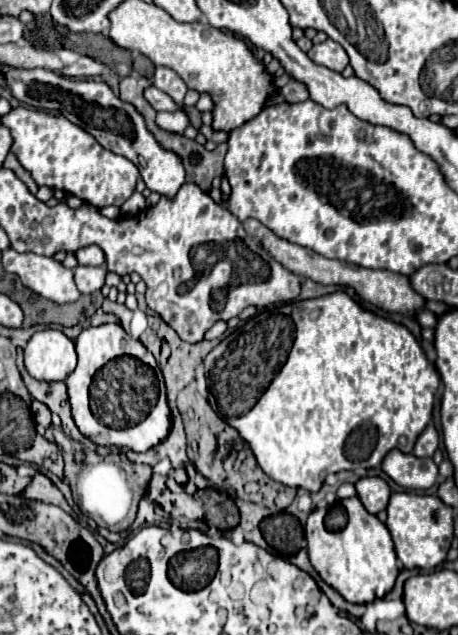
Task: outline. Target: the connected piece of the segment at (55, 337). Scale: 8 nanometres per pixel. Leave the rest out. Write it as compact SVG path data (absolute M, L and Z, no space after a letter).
M61 330L35 332L25 348L25 368L35 380L65 380L77 366L75 344Z

